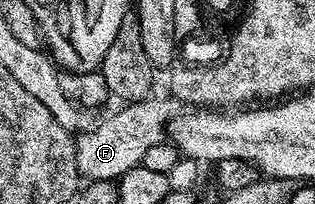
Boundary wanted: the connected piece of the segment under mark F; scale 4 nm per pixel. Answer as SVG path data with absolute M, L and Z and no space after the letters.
M173 97L141 99L139 103L125 104L115 115L107 117L94 128L83 130L74 143L79 176L87 180L121 179L128 169L139 166L150 146L167 142L170 122L180 113L180 104Z

